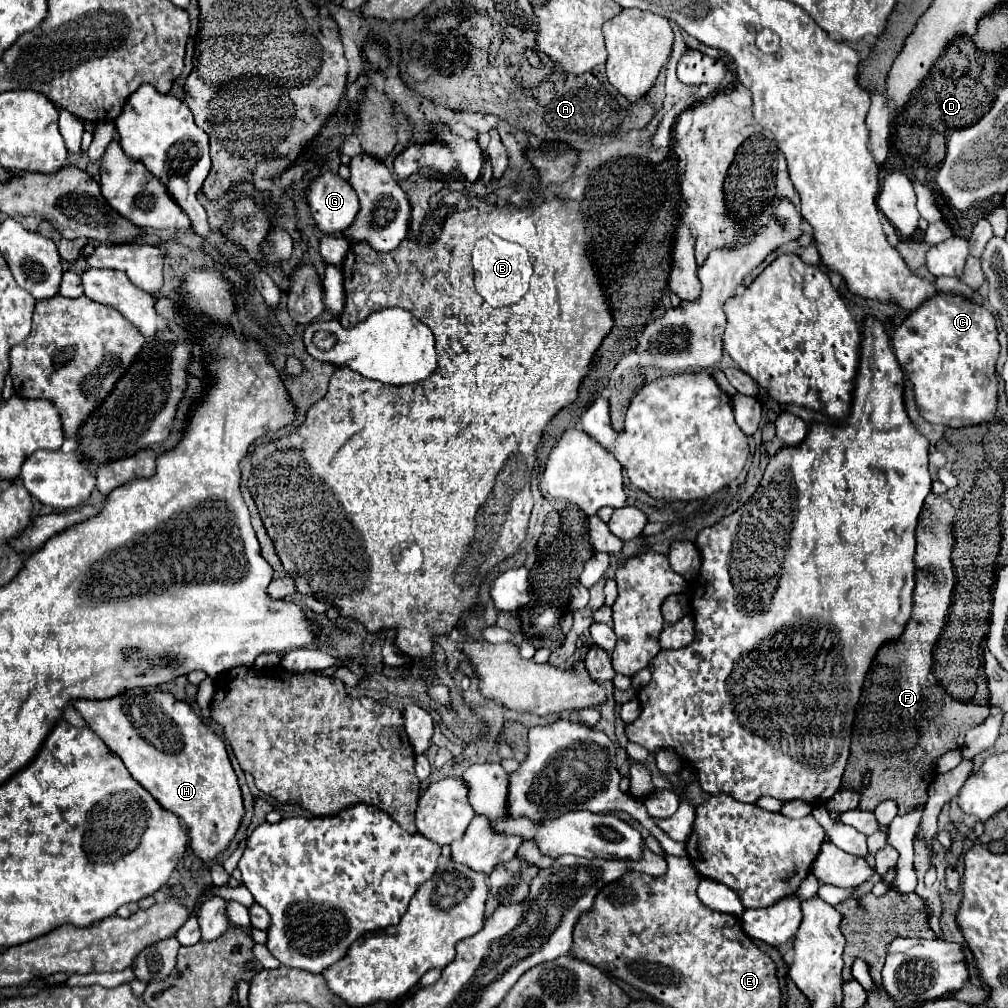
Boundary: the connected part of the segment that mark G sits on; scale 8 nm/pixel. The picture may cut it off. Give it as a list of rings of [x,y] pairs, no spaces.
[[[327,172],[309,184],[307,202],[323,234],[343,234],[359,214],[359,198],[349,182]]]

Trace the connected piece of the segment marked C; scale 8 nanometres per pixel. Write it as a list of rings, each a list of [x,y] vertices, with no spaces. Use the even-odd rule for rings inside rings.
[[[937,292],[923,302],[893,334],[895,356],[913,384],[921,416],[951,428],[985,422],[997,408],[999,378],[995,364],[1001,352],[995,316],[967,296]]]

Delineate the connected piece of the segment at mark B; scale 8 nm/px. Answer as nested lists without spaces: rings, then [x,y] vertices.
[[[501,240],[493,246],[475,246],[473,250],[473,268],[475,268],[475,288],[493,308],[515,304],[529,290],[529,278],[533,274],[529,254],[523,246]]]

